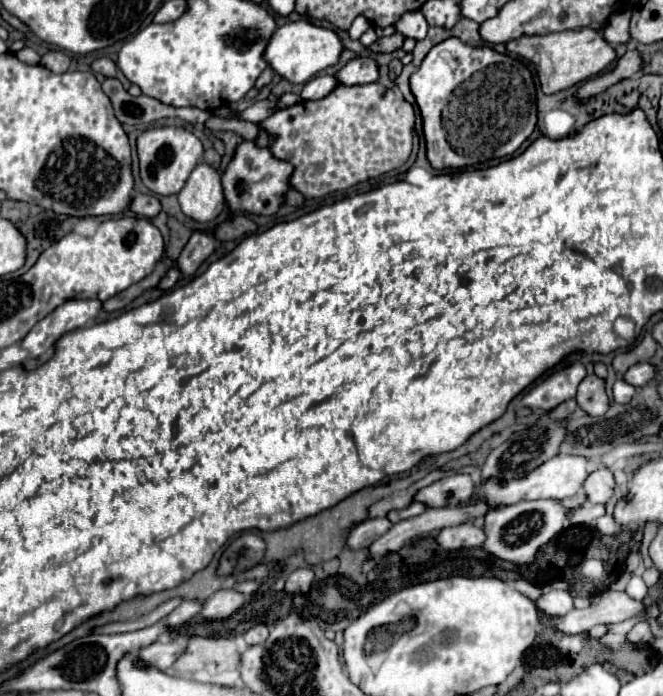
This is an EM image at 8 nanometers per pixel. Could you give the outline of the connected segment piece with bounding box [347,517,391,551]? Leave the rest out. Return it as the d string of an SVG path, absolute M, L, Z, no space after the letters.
M383 517L383 519L369 519L361 525L357 525L349 537L347 537L347 549L351 551L361 551L367 549L375 539L379 539L387 529L391 527L391 523Z

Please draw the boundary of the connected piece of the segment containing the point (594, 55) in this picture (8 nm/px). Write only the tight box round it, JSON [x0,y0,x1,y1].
[507,27,615,93]

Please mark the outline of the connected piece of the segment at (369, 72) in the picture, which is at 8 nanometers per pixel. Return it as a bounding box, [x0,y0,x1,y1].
[337,57,379,85]

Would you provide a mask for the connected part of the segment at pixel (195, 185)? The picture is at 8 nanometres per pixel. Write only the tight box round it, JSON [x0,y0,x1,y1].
[179,163,225,223]

